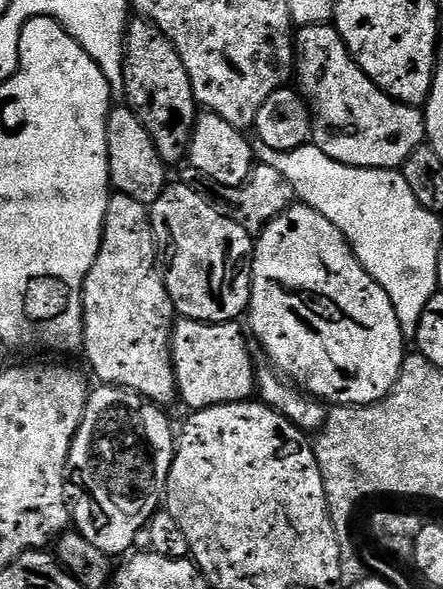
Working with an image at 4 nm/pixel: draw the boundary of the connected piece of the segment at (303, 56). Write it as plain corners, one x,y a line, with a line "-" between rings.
333,23
304,24
295,31
294,76
297,91
302,93
302,99
310,110
312,143
336,162
357,168
398,170
408,154
412,154
412,150
416,150
426,140
423,109
413,104
401,104
377,88
364,74
362,67
351,58
342,35

